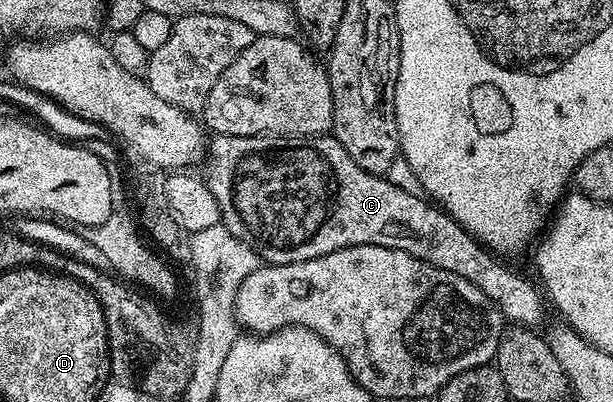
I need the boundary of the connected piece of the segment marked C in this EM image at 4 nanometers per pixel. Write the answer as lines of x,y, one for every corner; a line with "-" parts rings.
218,133
208,142
207,160
203,168
211,195
219,199
221,224
231,231
231,235
235,235
235,239
243,239
243,243
247,243
247,247
251,247
262,262
271,265
299,263
352,245
398,249
407,251
407,255
415,255
415,259
425,261
431,267
451,271
467,279
467,283
475,283
475,287
479,287
487,299
494,301
502,318
514,326
537,327
545,317
547,301
536,284
533,286
523,274
508,269
500,256
494,255
475,240
444,209
430,203
424,196
416,197
392,185
385,181
389,179
384,176
363,171
363,167
359,167
359,163
347,155
343,143
339,143
332,135
240,137

